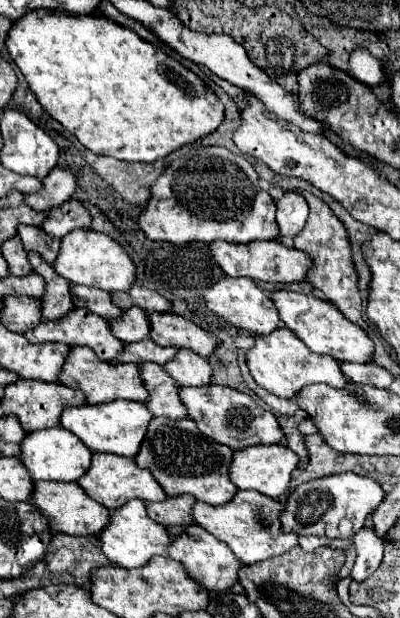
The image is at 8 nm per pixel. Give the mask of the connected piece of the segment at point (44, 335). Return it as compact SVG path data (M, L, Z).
M75 308L61 320L43 320L43 326L37 326L25 336L33 344L63 342L69 346L89 346L99 358L107 362L113 360L125 346L113 336L105 318L99 318L97 314L91 314L83 308Z

